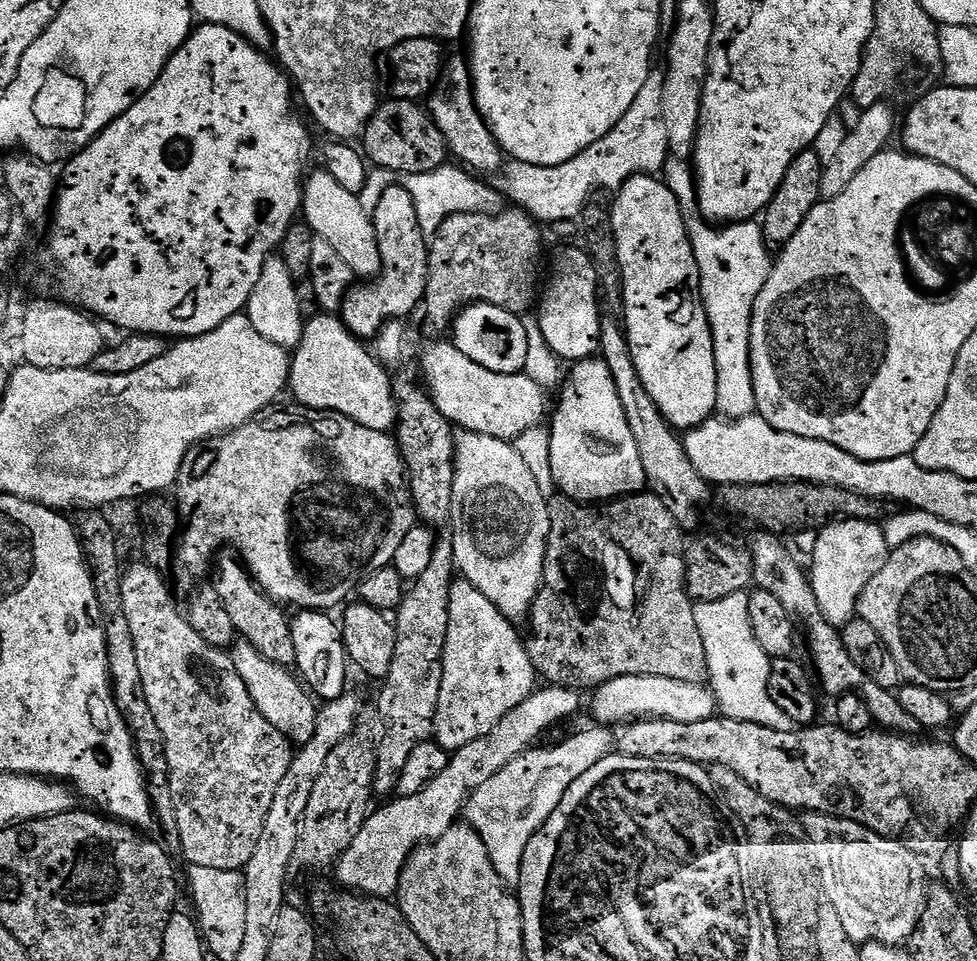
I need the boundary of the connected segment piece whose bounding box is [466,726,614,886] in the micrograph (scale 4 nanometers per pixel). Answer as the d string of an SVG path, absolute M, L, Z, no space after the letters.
M604 726L591 727L585 732L574 733L569 740L564 740L561 744L554 745L553 748L536 746L524 752L518 758L514 758L514 762L510 762L510 766L506 766L506 770L498 770L498 774L494 774L494 778L490 778L490 782L486 782L486 786L478 786L476 793L468 800L466 805L467 823L471 824L473 830L480 835L482 842L486 842L486 850L505 884L519 885L520 867L526 846L530 846L530 838L534 838L534 834L544 825L546 818L550 818L550 814L554 814L554 810L562 802L566 790L570 790L572 783L578 778L582 778L582 774L586 774L586 770L590 770L590 766L602 762L602 758L613 751L613 733Z

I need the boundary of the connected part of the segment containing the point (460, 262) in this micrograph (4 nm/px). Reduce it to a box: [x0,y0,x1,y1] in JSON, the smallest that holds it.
[422,210,544,329]

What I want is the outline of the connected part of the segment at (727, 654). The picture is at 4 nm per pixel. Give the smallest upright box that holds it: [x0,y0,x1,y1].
[695,592,793,731]

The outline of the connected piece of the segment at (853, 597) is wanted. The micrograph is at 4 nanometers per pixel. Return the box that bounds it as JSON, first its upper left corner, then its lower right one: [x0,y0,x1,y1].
[810,518,890,629]

